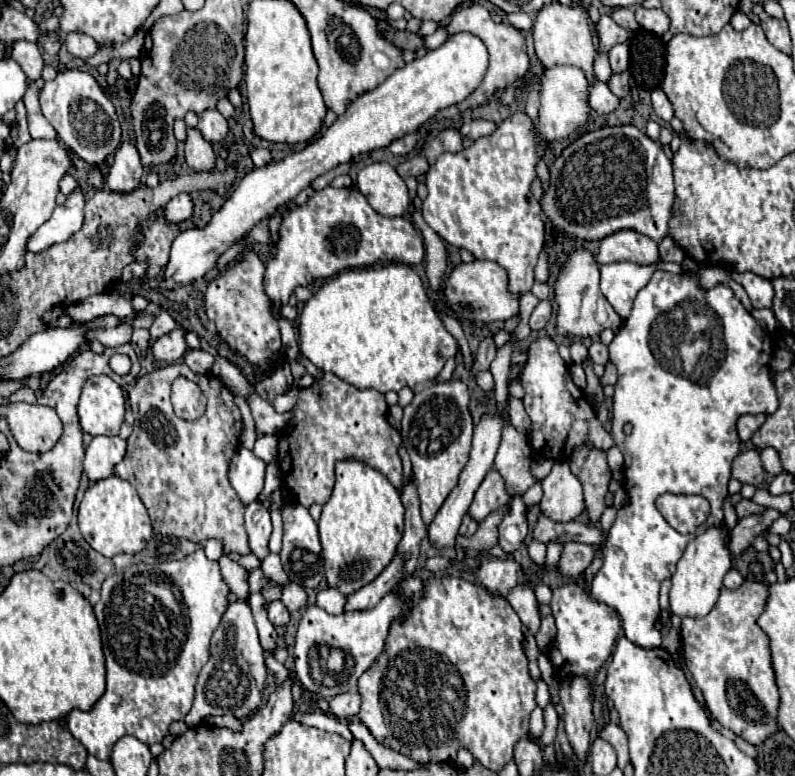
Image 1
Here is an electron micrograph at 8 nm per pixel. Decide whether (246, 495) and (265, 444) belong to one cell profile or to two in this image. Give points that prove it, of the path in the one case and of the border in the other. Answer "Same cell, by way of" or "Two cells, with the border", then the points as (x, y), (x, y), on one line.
Two cells, with the border (253, 450), (254, 455), (256, 455), (258, 459), (261, 459), (262, 461), (264, 461), (264, 463), (267, 464)

